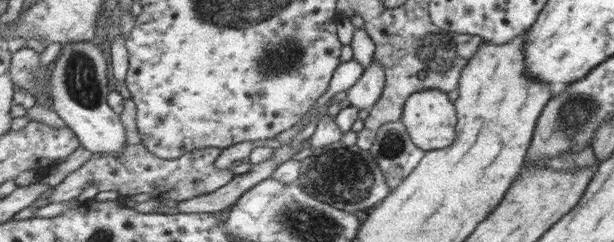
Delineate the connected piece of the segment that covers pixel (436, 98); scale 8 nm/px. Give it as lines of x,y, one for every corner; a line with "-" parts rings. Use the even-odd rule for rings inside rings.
436,89
421,90
412,93
410,102
406,102
406,114
399,119
402,122
410,141
420,151
426,153
430,150
444,150
446,146
454,142
454,126
456,116
450,100
446,98
446,92

